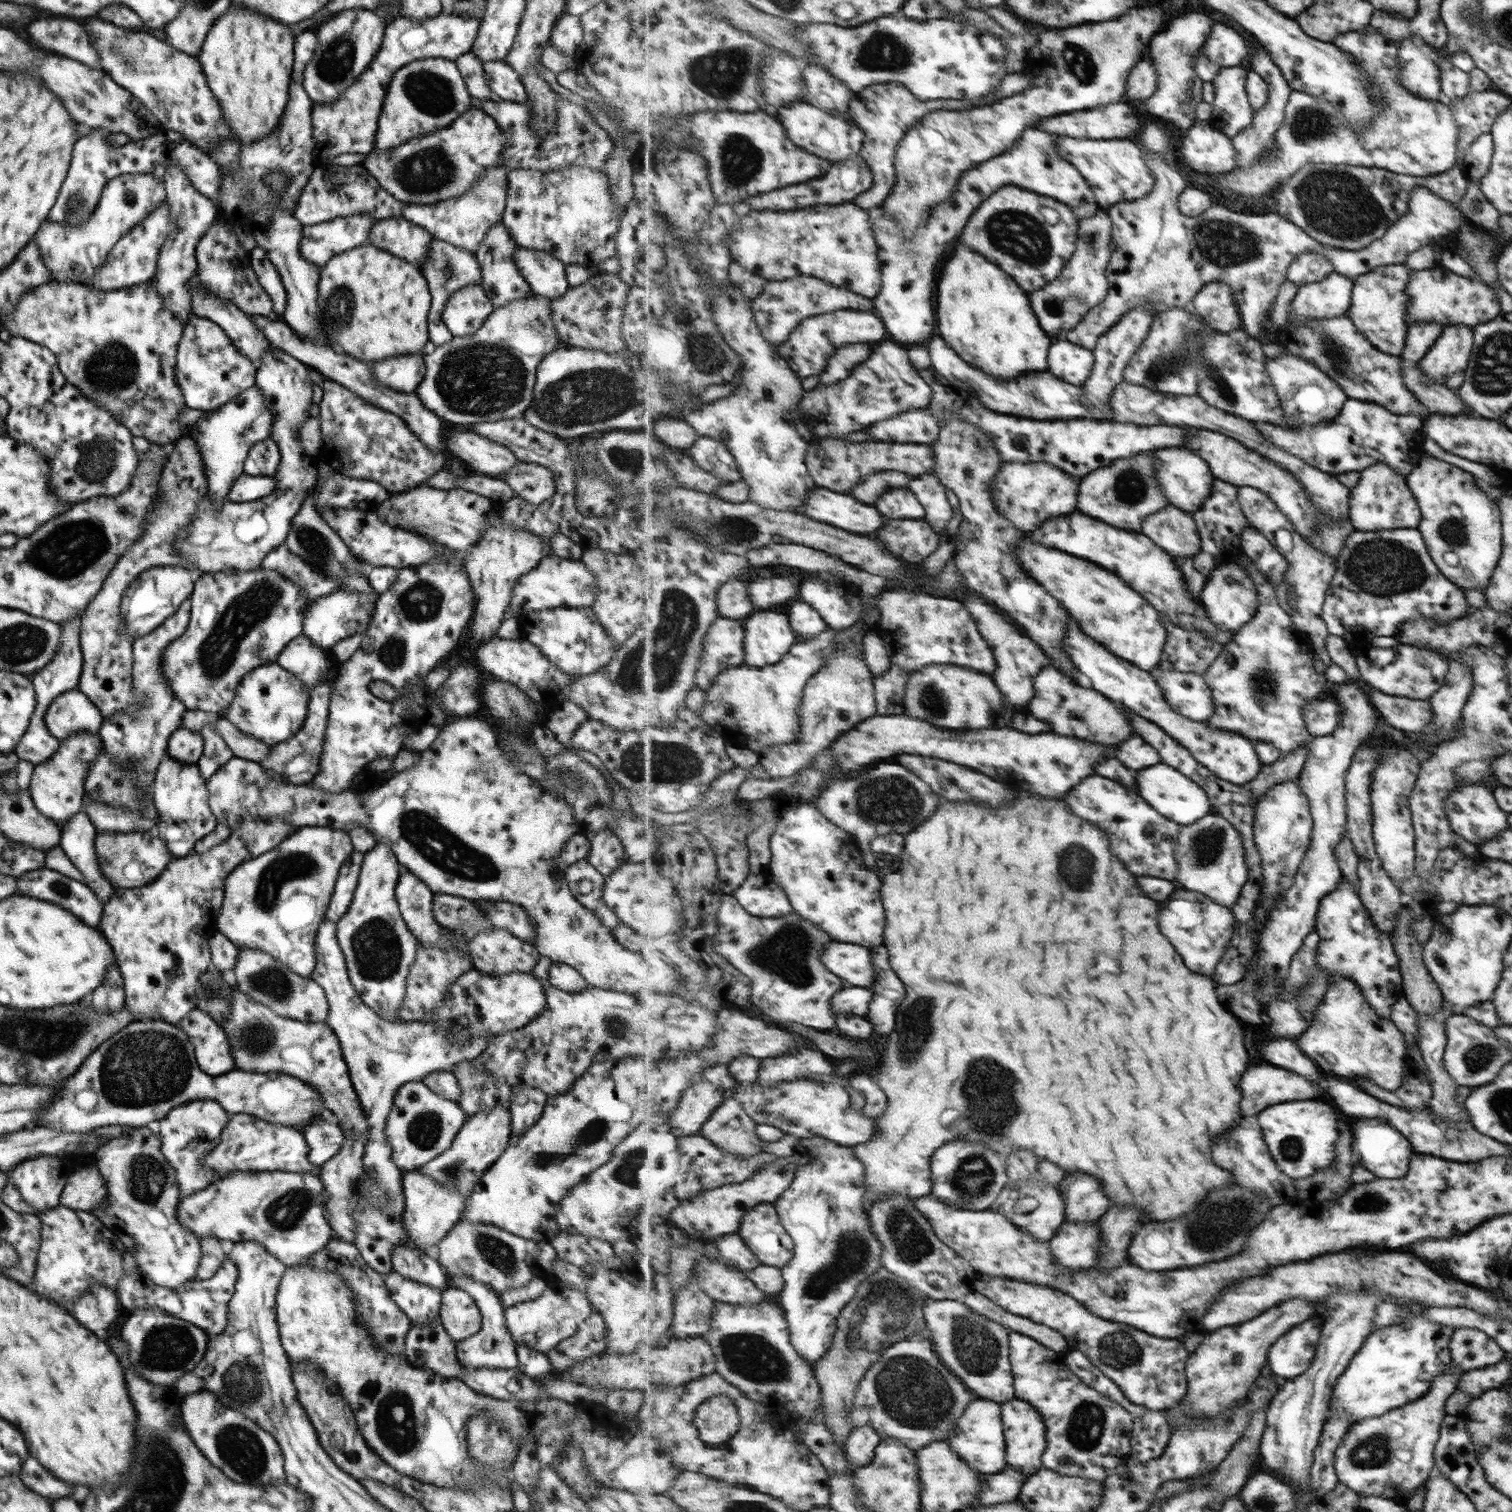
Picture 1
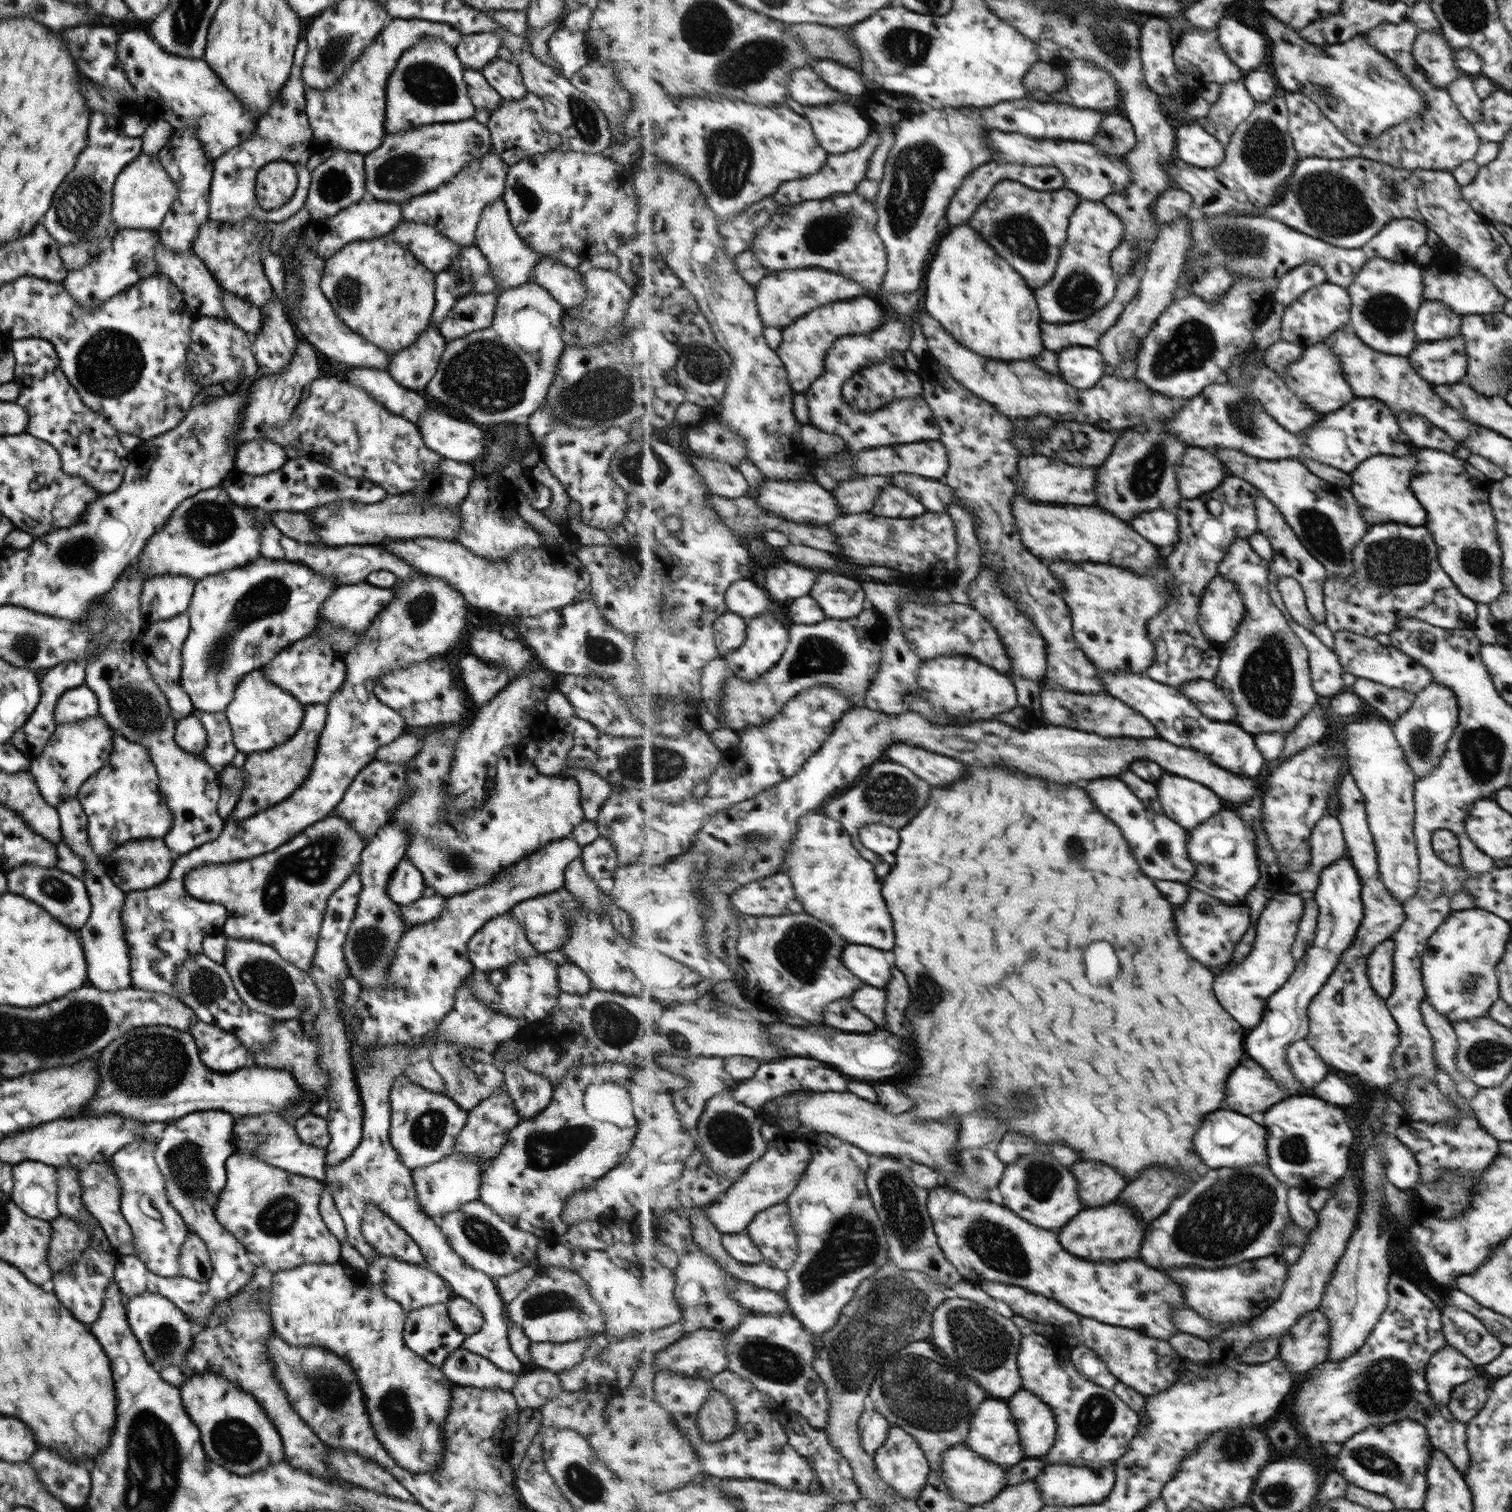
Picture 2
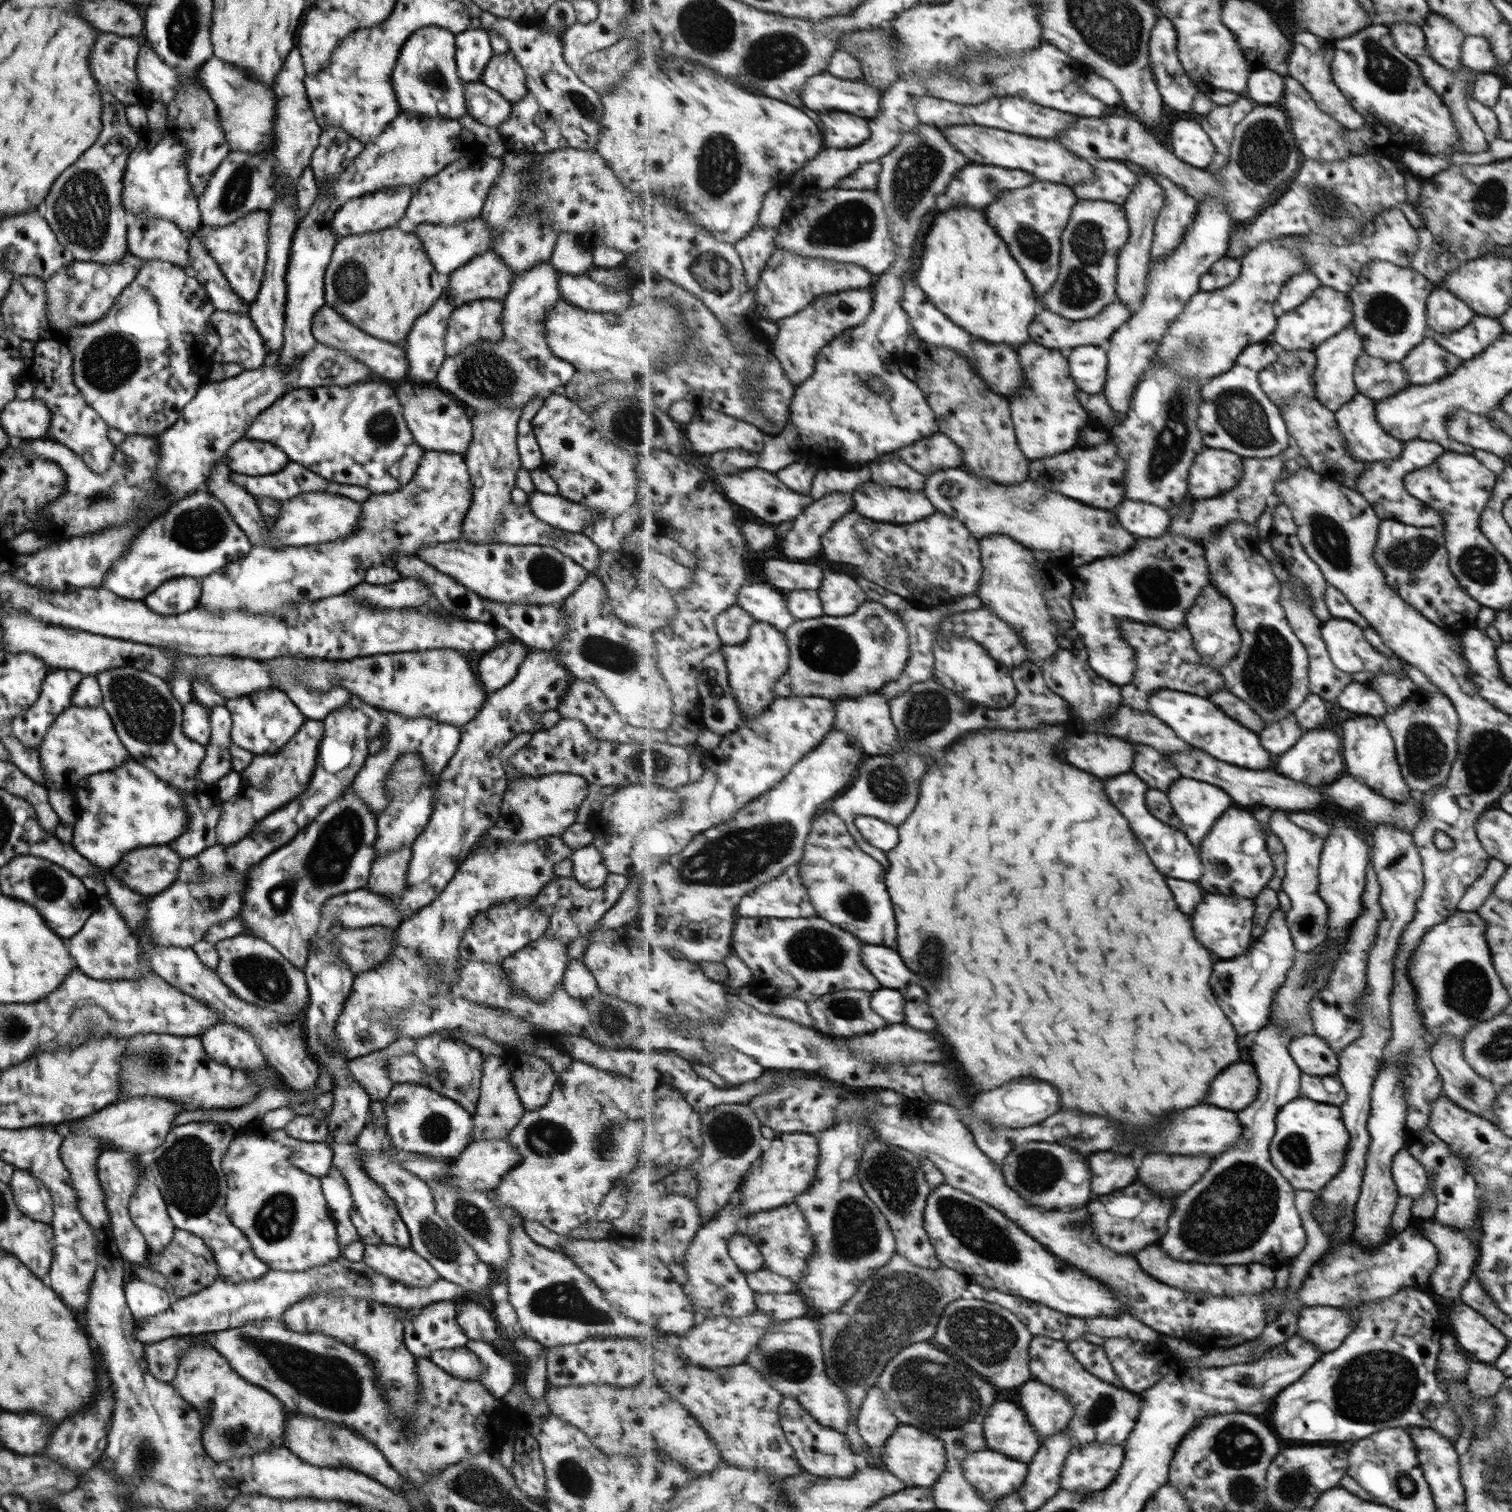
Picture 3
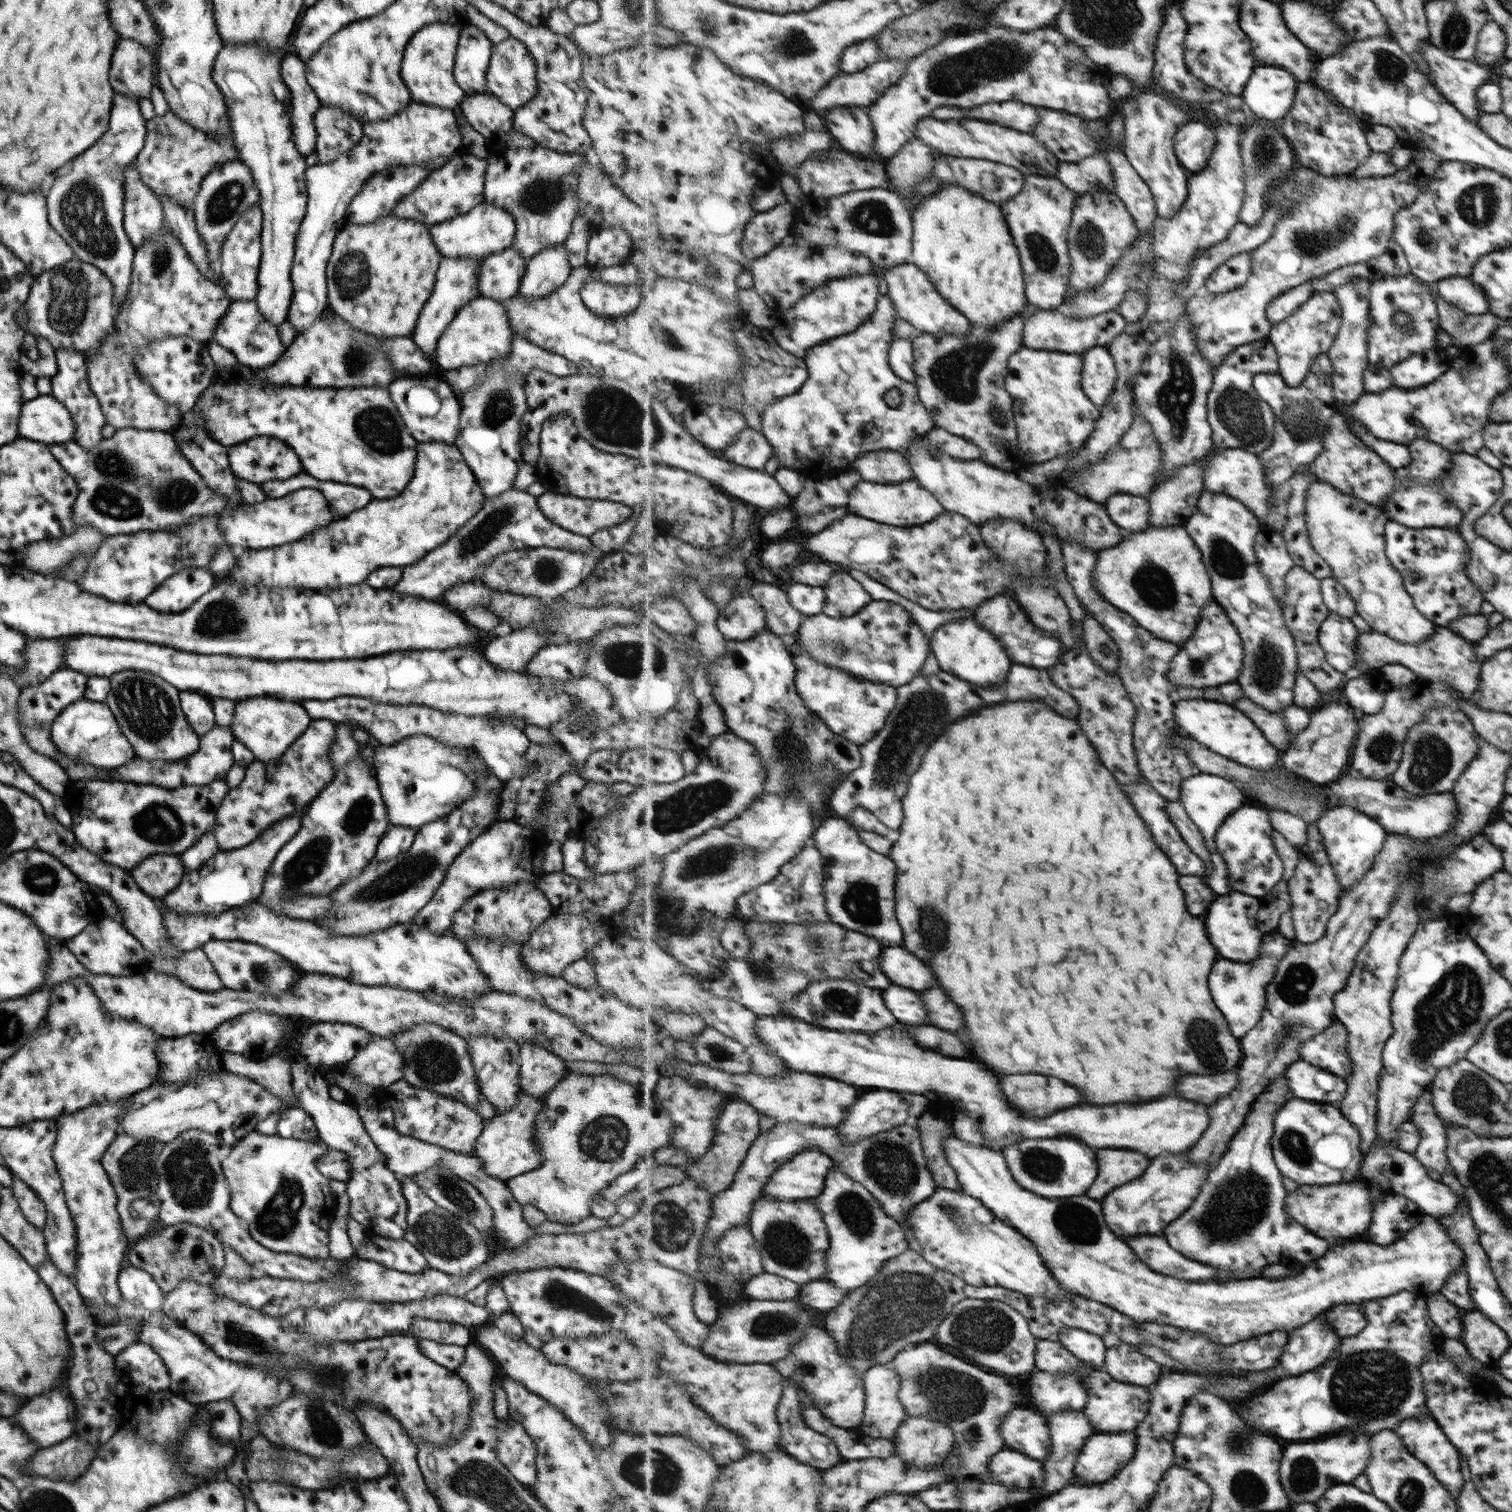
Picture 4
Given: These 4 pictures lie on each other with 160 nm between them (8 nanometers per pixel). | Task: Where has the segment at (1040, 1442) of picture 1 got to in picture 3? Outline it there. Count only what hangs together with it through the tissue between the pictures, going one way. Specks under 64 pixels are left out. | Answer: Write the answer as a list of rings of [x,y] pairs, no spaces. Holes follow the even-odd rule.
[[[1030,1380],[1019,1388],[1019,1405],[1026,1412],[1042,1443],[1068,1428],[1075,1412],[1068,1396],[1040,1380]]]

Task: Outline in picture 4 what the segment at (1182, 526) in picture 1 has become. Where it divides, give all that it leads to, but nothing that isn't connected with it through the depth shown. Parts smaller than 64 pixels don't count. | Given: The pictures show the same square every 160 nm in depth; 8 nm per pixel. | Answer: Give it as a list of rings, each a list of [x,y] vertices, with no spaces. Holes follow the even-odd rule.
[[[1116,494],[1106,504],[1113,520],[1126,532],[1140,533],[1150,528],[1150,502],[1147,496]]]

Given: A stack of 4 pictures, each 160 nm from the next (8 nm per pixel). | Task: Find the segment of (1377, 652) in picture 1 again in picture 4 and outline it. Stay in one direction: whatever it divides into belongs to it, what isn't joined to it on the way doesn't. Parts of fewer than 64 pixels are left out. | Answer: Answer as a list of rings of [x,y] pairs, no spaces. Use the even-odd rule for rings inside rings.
[[[1328,613],[1317,630],[1317,644],[1323,650],[1325,660],[1333,670],[1345,673],[1354,667],[1357,630],[1346,617]]]

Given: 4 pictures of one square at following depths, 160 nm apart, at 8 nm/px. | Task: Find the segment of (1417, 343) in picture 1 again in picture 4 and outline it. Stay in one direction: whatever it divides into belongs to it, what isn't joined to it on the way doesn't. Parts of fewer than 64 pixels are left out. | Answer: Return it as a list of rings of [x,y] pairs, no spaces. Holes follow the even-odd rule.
[[[1448,277],[1435,282],[1436,296],[1465,314],[1489,312],[1484,294],[1474,287],[1469,277]]]

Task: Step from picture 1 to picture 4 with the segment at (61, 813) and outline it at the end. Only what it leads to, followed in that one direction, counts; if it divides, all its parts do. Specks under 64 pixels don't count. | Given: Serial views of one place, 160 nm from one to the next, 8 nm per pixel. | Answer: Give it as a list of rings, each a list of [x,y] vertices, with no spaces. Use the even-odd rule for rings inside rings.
[[[81,699],[68,704],[50,723],[49,738],[55,751],[65,759],[90,764],[95,768],[113,770],[135,756],[104,702]]]

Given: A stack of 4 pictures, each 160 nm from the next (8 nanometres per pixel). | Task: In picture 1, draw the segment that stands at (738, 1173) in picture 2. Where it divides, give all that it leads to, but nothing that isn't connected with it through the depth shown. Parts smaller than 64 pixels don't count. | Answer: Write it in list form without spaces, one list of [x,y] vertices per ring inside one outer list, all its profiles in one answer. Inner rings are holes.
[[[731,1096],[721,1107],[715,1110],[711,1119],[705,1124],[703,1134],[711,1139],[716,1144],[715,1146],[721,1148],[723,1152],[733,1154],[737,1158],[751,1158],[751,1156],[757,1156],[761,1152],[769,1152],[769,1154],[773,1154],[778,1158],[786,1158],[795,1152],[795,1145],[799,1141],[797,1136],[786,1134],[779,1142],[765,1142],[762,1138],[759,1138],[757,1127],[758,1124],[743,1109],[743,1105]]]

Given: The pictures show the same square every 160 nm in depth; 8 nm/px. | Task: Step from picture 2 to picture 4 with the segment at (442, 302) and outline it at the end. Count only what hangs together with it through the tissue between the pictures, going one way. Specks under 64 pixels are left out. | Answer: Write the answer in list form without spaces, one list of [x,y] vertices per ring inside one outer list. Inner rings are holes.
[[[511,247],[482,257],[476,275],[479,296],[500,302],[512,298],[525,272],[525,263]]]

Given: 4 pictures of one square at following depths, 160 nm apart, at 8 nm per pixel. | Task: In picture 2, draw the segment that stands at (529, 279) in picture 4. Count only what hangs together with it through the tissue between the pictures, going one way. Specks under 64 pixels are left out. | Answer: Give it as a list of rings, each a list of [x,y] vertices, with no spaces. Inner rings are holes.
[[[529,280],[496,294],[493,314],[487,328],[458,339],[445,340],[435,374],[421,391],[427,401],[435,402],[450,414],[483,428],[502,423],[514,425],[540,409],[553,380],[559,355],[565,347],[560,329],[564,309],[534,281]]]

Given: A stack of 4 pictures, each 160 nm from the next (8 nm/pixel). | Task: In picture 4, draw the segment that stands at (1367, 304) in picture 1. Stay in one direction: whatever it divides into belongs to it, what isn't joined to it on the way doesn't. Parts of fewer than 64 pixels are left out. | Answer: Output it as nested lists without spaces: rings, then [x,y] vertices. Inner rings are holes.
[[[1410,273],[1405,276],[1383,276],[1375,275],[1373,280],[1370,280],[1371,291],[1371,324],[1366,328],[1366,344],[1371,344],[1371,362],[1369,364],[1376,364],[1390,369],[1406,359],[1409,355],[1415,353],[1425,352],[1427,349],[1433,348],[1434,336],[1438,330],[1438,311],[1437,304],[1435,304],[1434,297],[1431,296],[1428,288],[1417,277],[1412,276]],[[1397,312],[1406,312],[1412,320],[1411,332],[1404,332],[1395,324],[1395,314]]]

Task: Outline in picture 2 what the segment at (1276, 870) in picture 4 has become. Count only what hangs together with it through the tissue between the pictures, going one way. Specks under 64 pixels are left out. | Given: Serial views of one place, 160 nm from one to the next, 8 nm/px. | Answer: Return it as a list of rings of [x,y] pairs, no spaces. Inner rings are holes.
[[[1219,811],[1205,823],[1190,830],[1187,850],[1197,870],[1187,884],[1227,902],[1227,905],[1243,904],[1243,900],[1259,888],[1262,877],[1261,868],[1259,868],[1258,839],[1254,829],[1237,811]]]

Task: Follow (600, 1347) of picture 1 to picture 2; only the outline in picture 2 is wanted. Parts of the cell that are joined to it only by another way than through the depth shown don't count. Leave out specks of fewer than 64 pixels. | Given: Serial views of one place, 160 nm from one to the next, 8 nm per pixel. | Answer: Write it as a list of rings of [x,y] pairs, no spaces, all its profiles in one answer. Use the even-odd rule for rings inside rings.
[[[593,1336],[569,1342],[530,1342],[529,1354],[532,1363],[539,1370],[549,1370],[553,1373],[573,1369],[575,1363],[579,1364],[583,1358],[583,1352]]]

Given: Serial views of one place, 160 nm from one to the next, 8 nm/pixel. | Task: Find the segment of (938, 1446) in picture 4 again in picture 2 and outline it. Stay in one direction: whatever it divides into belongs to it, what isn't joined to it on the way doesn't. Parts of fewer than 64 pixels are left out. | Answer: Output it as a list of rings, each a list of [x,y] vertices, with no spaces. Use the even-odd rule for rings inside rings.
[[[893,1426],[888,1439],[876,1452],[874,1459],[879,1476],[903,1498],[917,1500],[922,1495],[923,1489],[929,1482],[932,1468],[929,1459],[925,1456],[925,1452],[923,1452],[912,1432],[906,1431],[904,1427]]]

